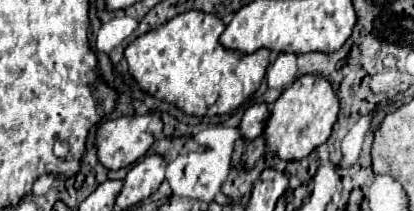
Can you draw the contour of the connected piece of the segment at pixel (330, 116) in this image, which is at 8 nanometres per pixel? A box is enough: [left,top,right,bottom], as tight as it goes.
[265,76,341,160]

